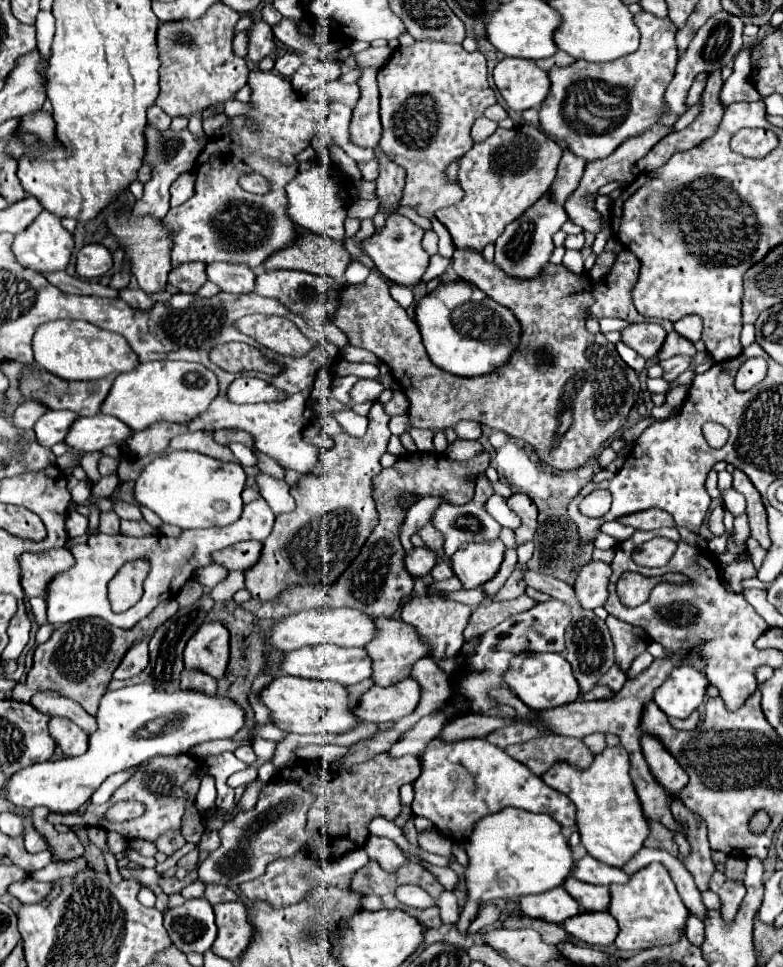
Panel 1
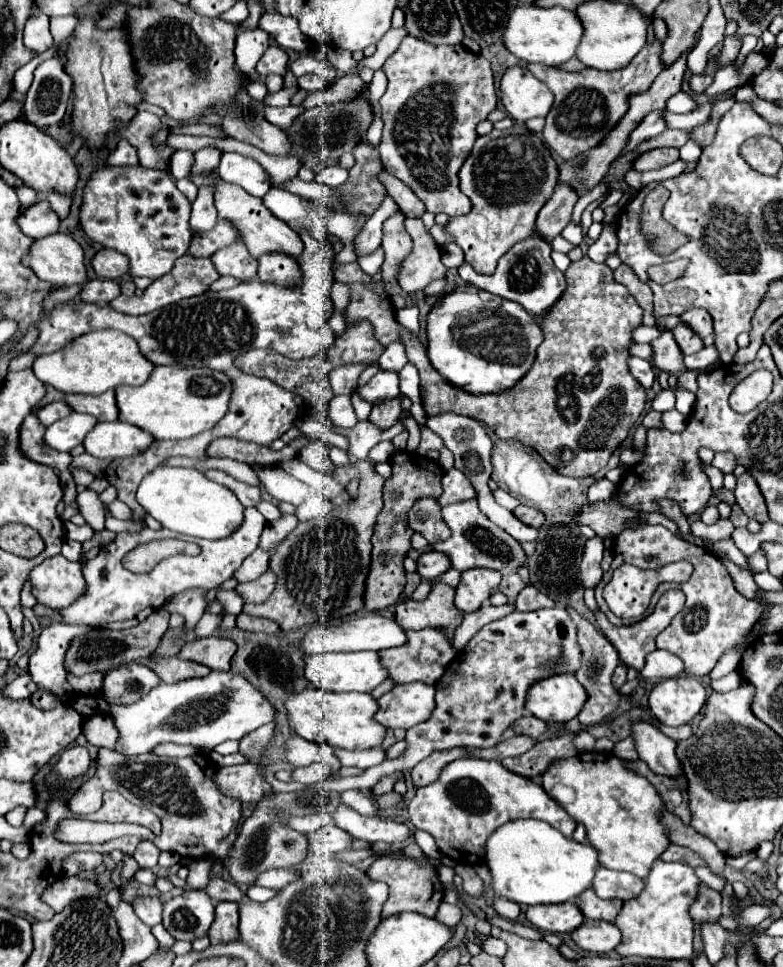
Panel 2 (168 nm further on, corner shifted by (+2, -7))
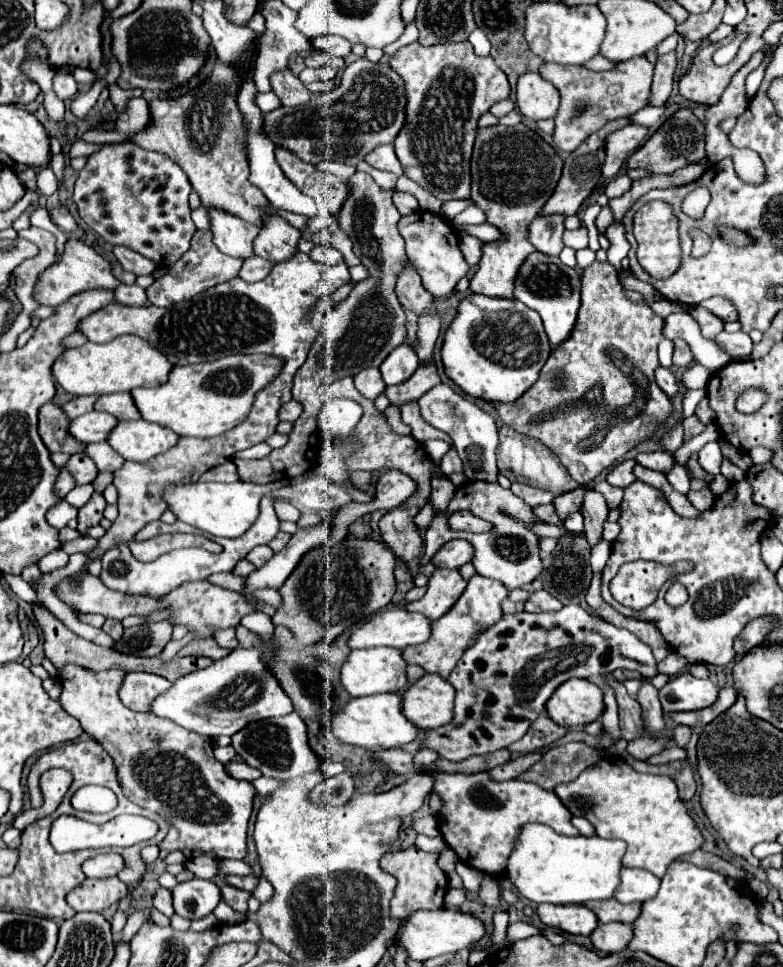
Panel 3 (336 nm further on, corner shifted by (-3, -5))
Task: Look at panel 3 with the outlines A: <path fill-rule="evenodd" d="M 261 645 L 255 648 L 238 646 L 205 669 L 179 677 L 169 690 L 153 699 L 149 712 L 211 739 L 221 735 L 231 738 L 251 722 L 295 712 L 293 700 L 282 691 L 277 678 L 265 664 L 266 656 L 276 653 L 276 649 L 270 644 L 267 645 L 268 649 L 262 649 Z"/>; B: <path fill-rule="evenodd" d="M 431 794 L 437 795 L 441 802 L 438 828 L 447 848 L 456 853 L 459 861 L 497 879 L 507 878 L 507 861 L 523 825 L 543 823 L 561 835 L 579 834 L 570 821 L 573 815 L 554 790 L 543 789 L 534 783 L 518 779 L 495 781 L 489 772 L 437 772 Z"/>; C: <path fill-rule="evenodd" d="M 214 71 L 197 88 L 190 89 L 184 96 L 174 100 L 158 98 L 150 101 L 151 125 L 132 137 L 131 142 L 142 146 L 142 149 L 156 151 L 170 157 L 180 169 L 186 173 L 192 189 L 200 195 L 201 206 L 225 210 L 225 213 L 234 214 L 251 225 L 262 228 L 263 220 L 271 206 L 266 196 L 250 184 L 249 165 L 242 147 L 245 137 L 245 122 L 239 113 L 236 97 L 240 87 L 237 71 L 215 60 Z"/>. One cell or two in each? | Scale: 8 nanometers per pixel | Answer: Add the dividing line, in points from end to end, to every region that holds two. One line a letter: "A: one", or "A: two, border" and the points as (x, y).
A: one
B: one
C: one

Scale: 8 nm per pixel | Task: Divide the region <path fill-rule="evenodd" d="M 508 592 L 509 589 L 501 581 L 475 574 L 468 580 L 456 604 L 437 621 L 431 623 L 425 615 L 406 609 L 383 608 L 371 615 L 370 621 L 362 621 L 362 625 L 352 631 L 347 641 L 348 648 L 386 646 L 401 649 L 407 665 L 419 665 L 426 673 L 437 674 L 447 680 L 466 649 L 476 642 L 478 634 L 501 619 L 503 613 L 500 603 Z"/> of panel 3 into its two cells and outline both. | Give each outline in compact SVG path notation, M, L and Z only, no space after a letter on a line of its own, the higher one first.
M478 574L472 576L450 611L432 622L429 640L421 645L405 647L401 650L405 663L419 665L426 673L437 674L447 680L466 649L476 642L478 634L501 619L503 613L500 603L507 597L508 592L509 589L501 581L481 577Z
M406 609L378 610L370 621L352 631L347 641L350 649L386 646L404 650L405 647L421 645L429 640L432 623L421 613Z

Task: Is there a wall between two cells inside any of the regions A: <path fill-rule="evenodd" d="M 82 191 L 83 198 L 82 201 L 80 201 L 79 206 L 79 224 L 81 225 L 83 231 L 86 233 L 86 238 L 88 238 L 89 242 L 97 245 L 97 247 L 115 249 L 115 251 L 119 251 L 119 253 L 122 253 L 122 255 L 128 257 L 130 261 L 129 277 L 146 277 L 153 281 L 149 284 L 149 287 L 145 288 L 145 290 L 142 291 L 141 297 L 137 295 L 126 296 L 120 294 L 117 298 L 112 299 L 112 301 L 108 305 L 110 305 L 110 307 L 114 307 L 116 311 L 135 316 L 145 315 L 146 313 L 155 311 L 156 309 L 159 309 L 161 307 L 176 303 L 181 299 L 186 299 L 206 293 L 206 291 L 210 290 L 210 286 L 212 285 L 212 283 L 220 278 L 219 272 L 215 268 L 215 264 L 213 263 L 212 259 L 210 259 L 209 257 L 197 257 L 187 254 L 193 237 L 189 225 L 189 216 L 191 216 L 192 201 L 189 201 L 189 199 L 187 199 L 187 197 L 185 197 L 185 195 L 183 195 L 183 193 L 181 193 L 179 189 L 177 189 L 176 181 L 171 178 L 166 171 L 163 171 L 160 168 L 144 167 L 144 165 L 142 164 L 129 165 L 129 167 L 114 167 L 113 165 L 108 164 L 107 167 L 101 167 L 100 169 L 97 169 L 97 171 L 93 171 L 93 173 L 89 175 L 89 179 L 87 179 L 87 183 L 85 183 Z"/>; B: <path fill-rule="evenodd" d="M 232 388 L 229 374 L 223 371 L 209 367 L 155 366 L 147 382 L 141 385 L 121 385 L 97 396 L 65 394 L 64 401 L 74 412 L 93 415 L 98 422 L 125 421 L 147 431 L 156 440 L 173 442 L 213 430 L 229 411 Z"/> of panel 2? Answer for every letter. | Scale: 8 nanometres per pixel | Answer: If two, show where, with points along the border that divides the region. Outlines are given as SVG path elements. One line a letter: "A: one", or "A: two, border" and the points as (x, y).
A: two, border (186, 254), (181, 255), (168, 271), (152, 280)
B: two, border (114, 389), (116, 404), (119, 419)

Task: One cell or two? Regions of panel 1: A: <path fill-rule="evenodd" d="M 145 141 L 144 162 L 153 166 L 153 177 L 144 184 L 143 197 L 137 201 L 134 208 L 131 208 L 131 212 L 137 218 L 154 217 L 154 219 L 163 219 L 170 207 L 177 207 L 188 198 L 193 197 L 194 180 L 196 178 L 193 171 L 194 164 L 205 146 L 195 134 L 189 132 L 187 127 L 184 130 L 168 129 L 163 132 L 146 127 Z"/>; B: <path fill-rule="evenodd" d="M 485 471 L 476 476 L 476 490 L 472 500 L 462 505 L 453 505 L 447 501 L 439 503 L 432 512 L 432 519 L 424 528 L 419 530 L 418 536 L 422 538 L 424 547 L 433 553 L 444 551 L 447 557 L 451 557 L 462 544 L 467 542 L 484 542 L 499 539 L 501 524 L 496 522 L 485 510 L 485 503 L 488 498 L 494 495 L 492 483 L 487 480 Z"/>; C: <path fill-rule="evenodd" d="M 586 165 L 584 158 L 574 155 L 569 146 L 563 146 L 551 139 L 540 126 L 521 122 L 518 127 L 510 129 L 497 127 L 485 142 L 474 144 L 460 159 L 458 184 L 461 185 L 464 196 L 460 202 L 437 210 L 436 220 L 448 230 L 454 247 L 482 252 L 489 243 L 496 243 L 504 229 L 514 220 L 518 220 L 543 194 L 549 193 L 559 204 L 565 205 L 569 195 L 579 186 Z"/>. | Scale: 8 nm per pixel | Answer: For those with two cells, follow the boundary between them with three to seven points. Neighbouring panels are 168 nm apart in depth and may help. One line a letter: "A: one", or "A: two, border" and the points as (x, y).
A: two, border (192, 170), (183, 173), (170, 186), (170, 206)
B: two, border (430, 522), (443, 536), (443, 549)
C: two, border (563, 146), (555, 177), (547, 190), (548, 192)

